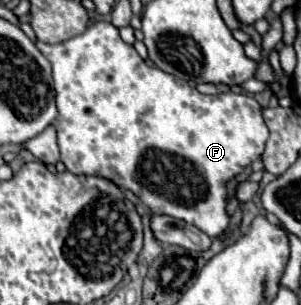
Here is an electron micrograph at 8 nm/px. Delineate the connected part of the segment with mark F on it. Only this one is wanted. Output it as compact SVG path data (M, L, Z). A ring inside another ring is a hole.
M105 21L93 23L81 35L77 35L77 37L65 41L65 43L59 43L59 45L47 45L47 43L37 41L37 49L53 65L53 81L55 81L57 109L59 109L59 115L53 121L53 127L57 129L57 143L59 143L59 151L61 151L61 161L71 173L75 173L75 175L95 175L95 177L109 179L115 185L119 185L121 189L133 191L151 213L171 215L175 219L183 219L183 221L195 225L197 229L201 229L203 233L207 233L209 237L217 237L229 227L229 215L225 213L225 203L227 203L227 187L225 187L225 183L227 183L227 179L231 179L237 173L241 173L255 159L259 159L261 153L263 153L263 145L267 141L267 125L263 125L261 105L251 95L233 93L233 91L219 93L219 95L201 95L195 87L191 87L183 79L177 79L175 75L163 73L157 67L147 67L145 61L135 51L135 47L127 45L119 37L119 31L111 23L105 23Z

